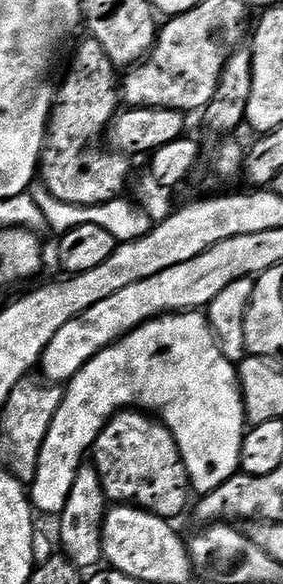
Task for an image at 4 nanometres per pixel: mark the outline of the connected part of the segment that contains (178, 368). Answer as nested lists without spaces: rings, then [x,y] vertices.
[[[188,311],[174,315],[164,315],[155,318],[154,321],[147,321],[141,328],[136,329],[134,333],[127,334],[122,341],[115,342],[111,348],[102,349],[93,359],[89,359],[89,363],[85,363],[85,367],[81,367],[81,371],[77,371],[75,378],[66,382],[63,402],[61,403],[61,407],[57,407],[57,415],[53,415],[53,423],[49,427],[49,435],[45,435],[45,443],[41,447],[41,459],[38,463],[37,475],[35,476],[35,480],[30,482],[29,485],[31,504],[40,514],[52,513],[52,515],[58,515],[63,512],[65,503],[69,503],[69,491],[73,491],[73,479],[77,479],[77,471],[85,463],[86,457],[83,456],[86,453],[88,456],[92,452],[95,441],[99,438],[99,432],[117,414],[134,409],[162,421],[167,426],[169,432],[175,436],[175,442],[181,451],[183,462],[187,468],[187,477],[190,479],[191,488],[196,494],[212,493],[217,487],[224,485],[230,477],[240,472],[241,466],[239,460],[241,459],[241,449],[249,426],[247,416],[245,415],[245,407],[243,406],[243,394],[239,391],[239,375],[236,362],[225,359],[225,355],[219,346],[219,341],[202,312]]]

